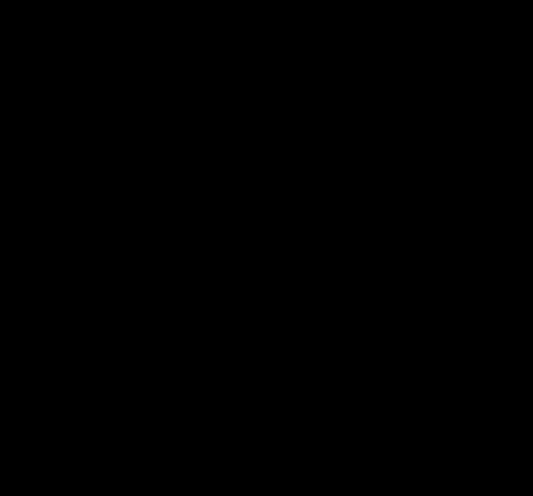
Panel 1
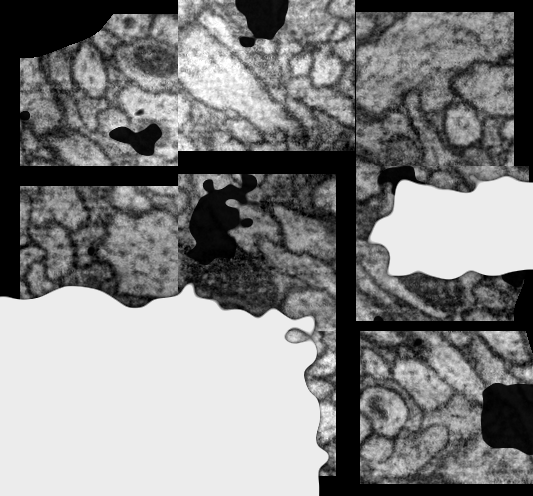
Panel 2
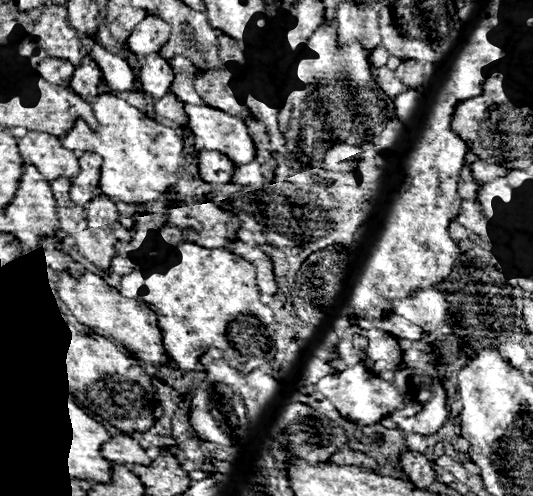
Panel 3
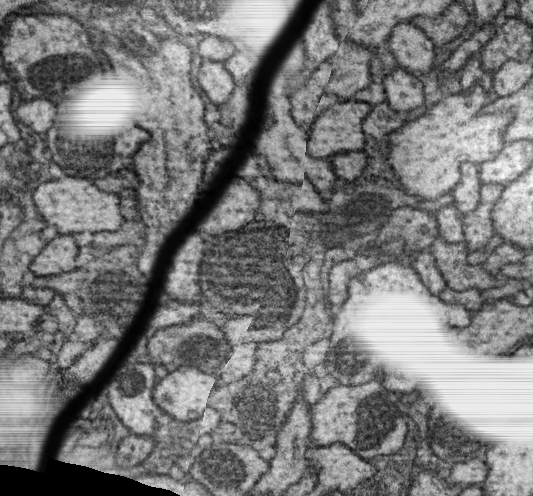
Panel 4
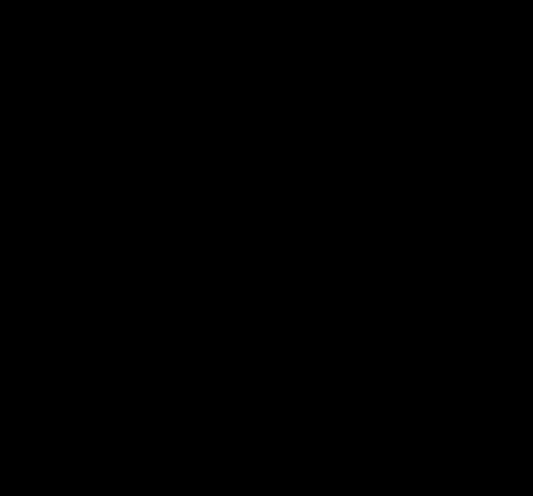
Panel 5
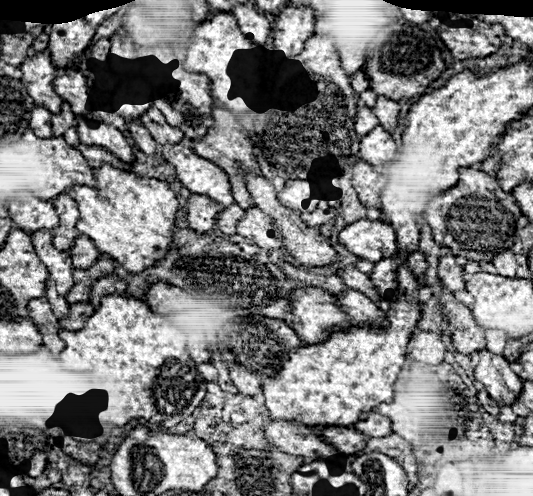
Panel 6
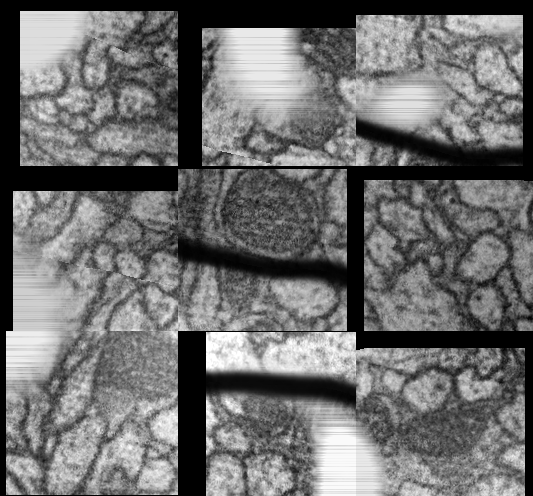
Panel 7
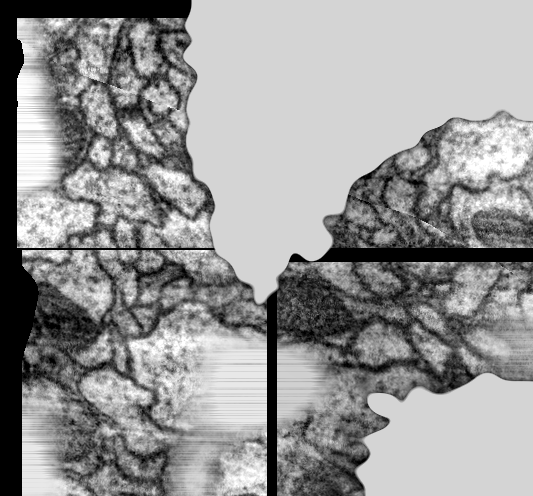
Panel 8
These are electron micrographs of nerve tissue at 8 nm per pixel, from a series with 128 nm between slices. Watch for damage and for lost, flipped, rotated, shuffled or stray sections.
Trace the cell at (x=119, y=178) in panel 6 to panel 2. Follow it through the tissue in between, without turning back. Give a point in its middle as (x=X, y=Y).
(x=152, y=257)

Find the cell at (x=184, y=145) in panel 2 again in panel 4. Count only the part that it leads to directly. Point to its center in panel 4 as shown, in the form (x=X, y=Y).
(x=337, y=130)

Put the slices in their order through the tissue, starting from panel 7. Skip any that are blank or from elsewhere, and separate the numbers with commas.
7, 4, 3, 6, 8, 2

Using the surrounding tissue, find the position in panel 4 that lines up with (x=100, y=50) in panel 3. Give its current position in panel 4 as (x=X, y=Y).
(x=462, y=59)

